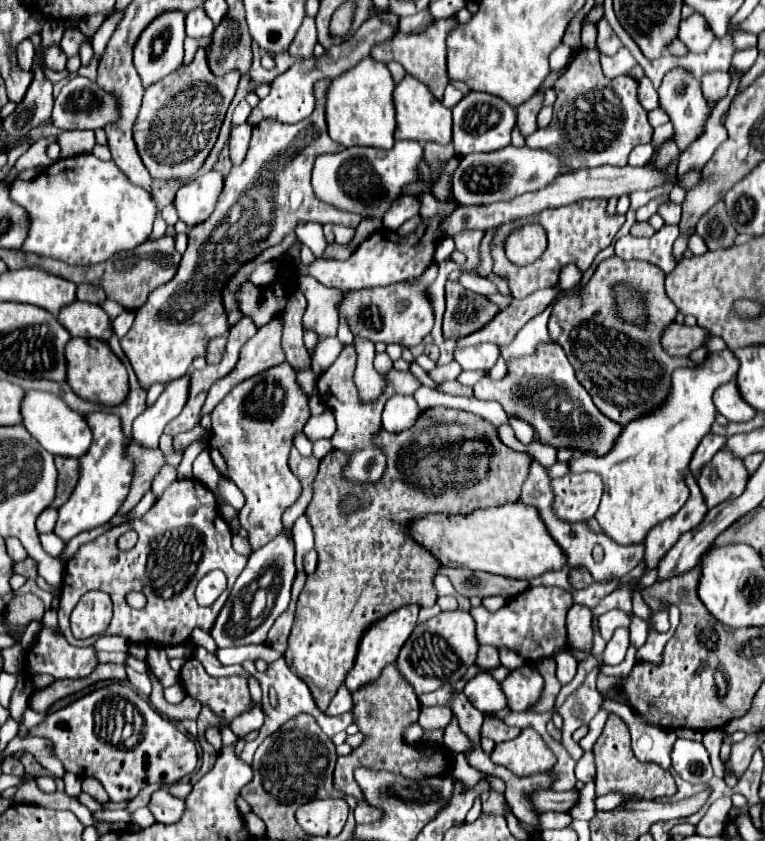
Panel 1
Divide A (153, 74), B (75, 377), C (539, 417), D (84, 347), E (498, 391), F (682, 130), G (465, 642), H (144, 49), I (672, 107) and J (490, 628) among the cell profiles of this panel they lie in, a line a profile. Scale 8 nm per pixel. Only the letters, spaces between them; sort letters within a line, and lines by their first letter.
A H
B D
C E
F I
G
J

